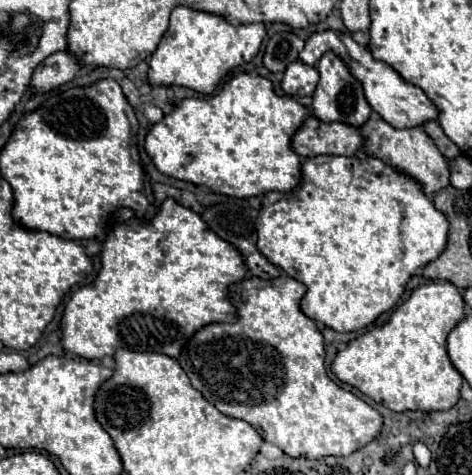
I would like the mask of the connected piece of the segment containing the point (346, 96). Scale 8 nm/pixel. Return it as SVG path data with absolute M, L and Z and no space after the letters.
M325 53L321 57L321 61L315 65L315 69L319 71L319 83L313 91L313 101L311 101L311 113L313 117L317 117L323 123L345 123L351 127L361 127L369 117L371 117L371 107L363 95L363 89L359 85L359 81L347 71L345 63L333 55L333 53Z

